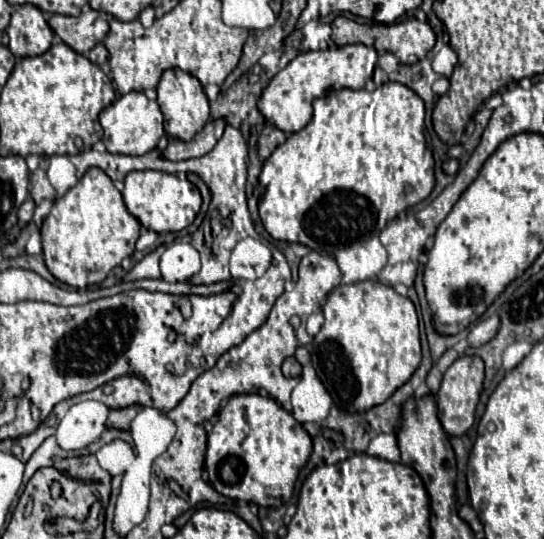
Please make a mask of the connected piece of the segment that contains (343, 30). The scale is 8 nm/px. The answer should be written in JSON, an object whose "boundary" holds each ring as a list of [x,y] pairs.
{"boundary":[[[337,17],[333,23],[331,23],[331,39],[343,47],[343,45],[351,45],[351,43],[367,43],[369,45],[369,33],[371,33],[371,27],[369,25],[361,25],[353,19],[347,19],[347,17]]]}

